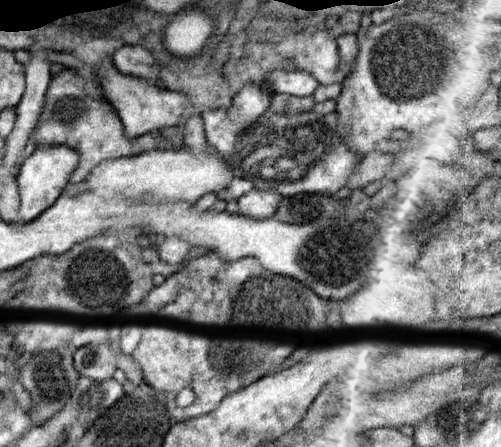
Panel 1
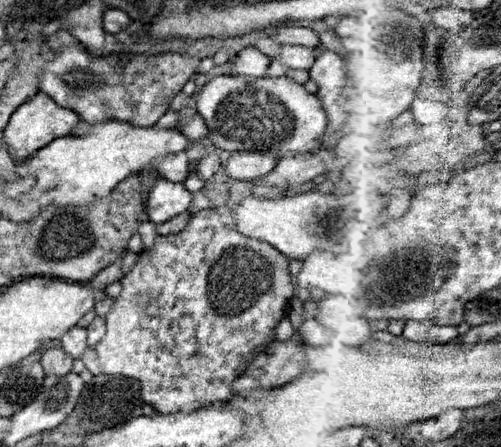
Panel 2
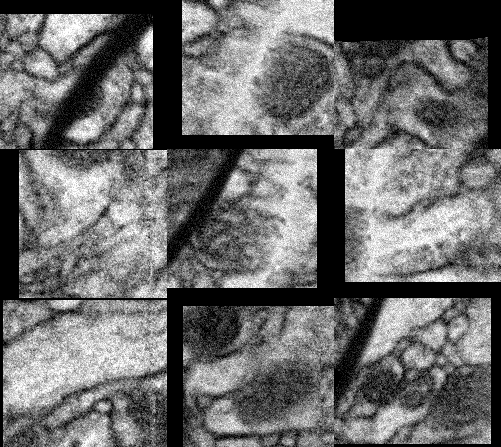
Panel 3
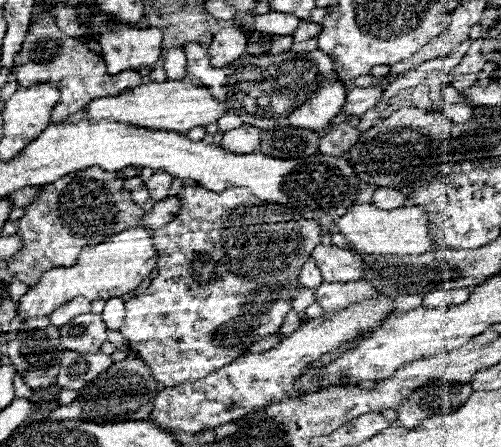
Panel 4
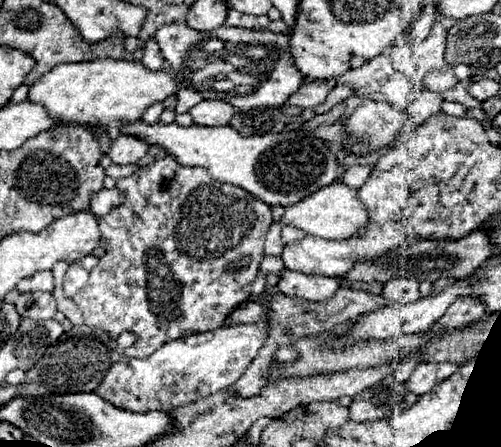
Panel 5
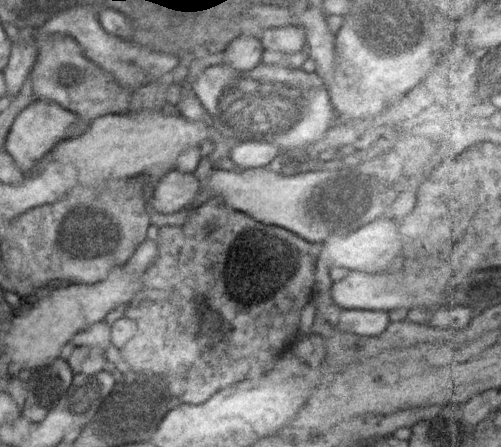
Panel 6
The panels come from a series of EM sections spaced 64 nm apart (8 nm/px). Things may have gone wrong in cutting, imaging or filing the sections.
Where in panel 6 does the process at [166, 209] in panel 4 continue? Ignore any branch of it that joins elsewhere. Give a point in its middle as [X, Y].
[144, 258]

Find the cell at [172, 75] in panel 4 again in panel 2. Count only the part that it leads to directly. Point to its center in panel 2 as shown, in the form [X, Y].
[197, 131]

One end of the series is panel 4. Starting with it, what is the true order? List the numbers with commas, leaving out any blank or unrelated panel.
4, 1, 5, 6, 3, 2

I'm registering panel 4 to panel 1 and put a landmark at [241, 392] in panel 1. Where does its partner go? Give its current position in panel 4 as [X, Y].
[228, 364]

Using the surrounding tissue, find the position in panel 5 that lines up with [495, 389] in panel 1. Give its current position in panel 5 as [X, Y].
[430, 364]

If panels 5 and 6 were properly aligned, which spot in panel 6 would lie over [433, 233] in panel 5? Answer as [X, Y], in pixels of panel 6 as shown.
[479, 262]

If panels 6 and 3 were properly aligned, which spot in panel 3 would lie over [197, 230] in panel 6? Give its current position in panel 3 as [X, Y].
[219, 62]

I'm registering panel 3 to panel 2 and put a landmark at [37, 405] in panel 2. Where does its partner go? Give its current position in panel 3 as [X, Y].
[400, 401]

